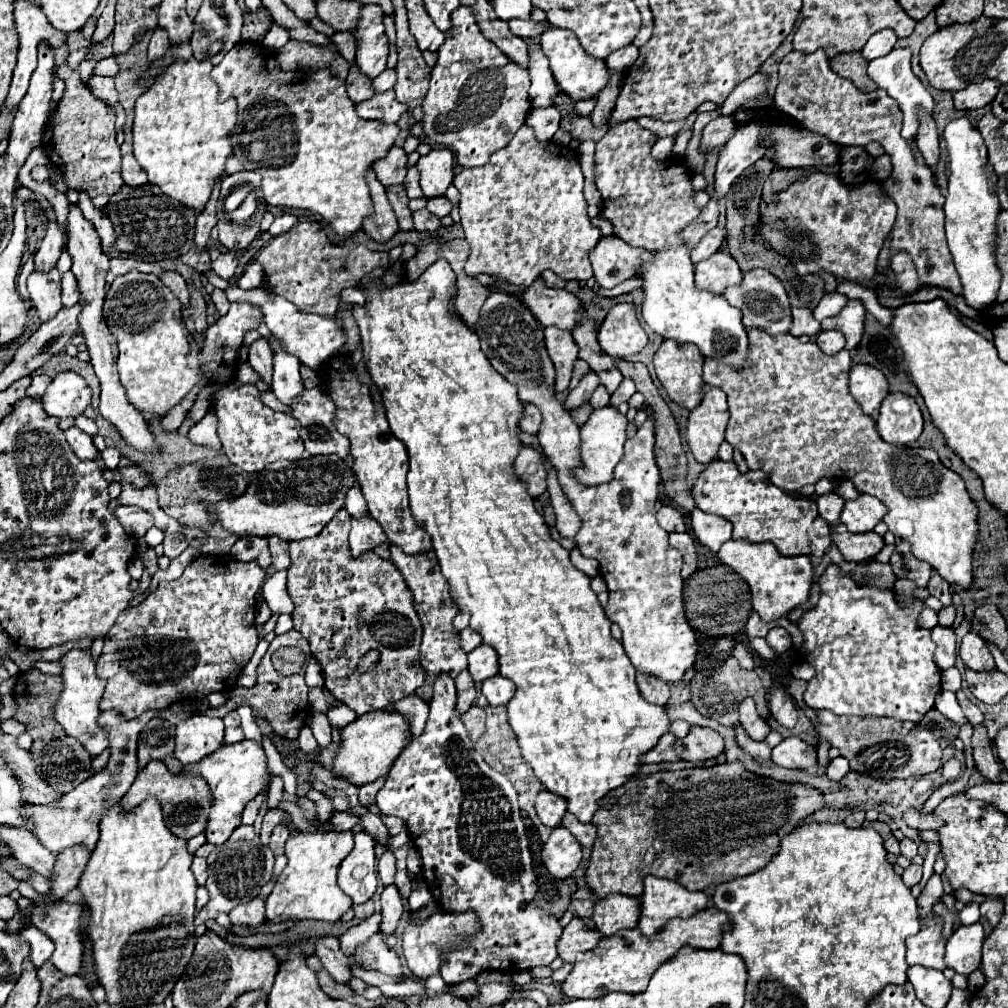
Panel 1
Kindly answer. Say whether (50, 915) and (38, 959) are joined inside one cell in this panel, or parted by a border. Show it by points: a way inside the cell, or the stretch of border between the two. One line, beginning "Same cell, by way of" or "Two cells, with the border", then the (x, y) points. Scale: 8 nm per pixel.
Two cells, with the border (33, 925), (41, 930), (41, 932), (48, 934), (49, 938), (52, 938), (55, 943), (55, 952), (53, 952), (50, 961)

